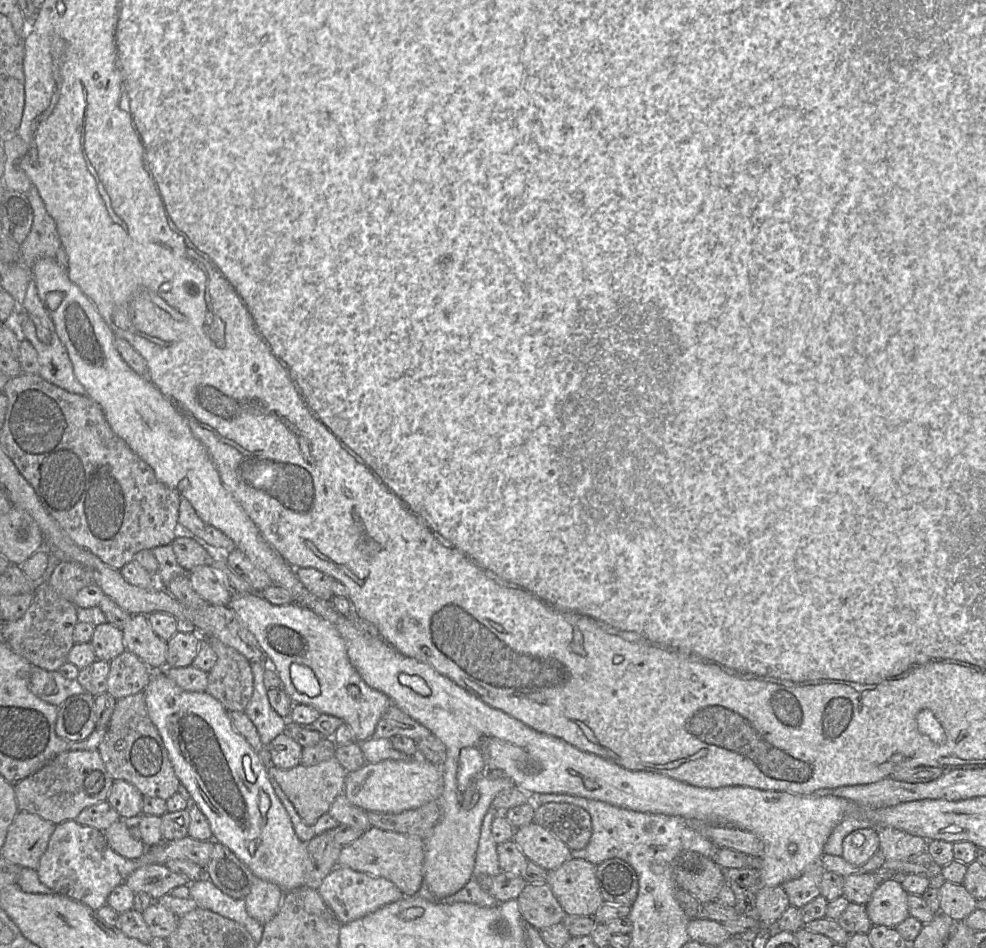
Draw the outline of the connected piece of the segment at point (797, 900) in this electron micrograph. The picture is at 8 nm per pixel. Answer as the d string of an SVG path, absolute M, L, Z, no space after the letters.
M820 864L808 867L798 878L782 884L790 905L801 909L820 895L824 869Z

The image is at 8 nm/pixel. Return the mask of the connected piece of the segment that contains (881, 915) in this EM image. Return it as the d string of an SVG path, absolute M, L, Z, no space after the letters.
M886 877L865 905L872 924L896 928L909 916L907 898L908 893L902 884Z

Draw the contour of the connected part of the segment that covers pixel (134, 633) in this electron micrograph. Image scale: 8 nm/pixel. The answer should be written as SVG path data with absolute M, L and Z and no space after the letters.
M132 615L122 632L127 651L135 654L153 671L166 668L167 642L153 631L146 615Z

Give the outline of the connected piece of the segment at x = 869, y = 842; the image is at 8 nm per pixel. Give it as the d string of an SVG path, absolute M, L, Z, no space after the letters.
M862 828L848 834L843 840L842 857L861 867L879 850L878 828Z

